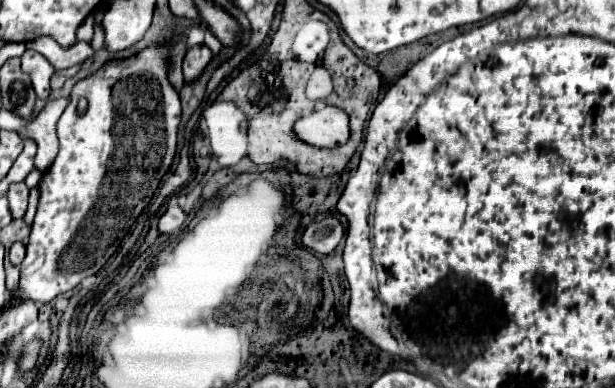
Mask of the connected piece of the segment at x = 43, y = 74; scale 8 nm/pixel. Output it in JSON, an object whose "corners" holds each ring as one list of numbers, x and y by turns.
{"corners":[[25,50,23,56,21,56,21,68,23,68,25,74,29,74,37,96,41,100,47,100,49,90,51,90,49,80,55,72,53,66,49,64,49,60,45,56,41,56,39,52,35,52,35,50]]}

